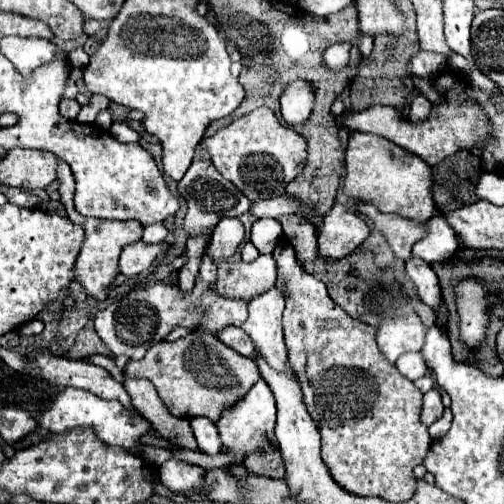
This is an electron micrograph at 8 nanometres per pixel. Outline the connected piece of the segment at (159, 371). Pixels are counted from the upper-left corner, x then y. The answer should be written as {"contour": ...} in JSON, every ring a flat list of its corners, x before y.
{"contour":[[192,331,178,341,160,341,152,345,144,359,128,361,126,373,130,377,146,377,154,383,166,409,180,419,206,417,218,423,228,407,234,407,260,379,258,367,250,357,238,355,226,347,216,335,204,331]]}

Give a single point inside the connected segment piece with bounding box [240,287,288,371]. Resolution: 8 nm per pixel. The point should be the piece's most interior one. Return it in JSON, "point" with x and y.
{"point":[264,324]}

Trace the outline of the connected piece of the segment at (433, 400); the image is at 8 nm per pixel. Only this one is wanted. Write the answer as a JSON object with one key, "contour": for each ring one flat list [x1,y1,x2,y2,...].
{"contour":[[436,389,424,393,424,403,422,403,422,417,420,421,424,425,432,425,436,419,440,419,444,413,444,407,442,407,441,393,438,393]]}

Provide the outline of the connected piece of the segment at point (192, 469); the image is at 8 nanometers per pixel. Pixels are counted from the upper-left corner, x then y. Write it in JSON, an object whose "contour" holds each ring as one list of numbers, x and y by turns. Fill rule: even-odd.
{"contour":[[171,458,164,462,159,468,160,481,168,489,186,489,192,491,202,485,204,481,204,469,198,465,190,465,186,461]]}

